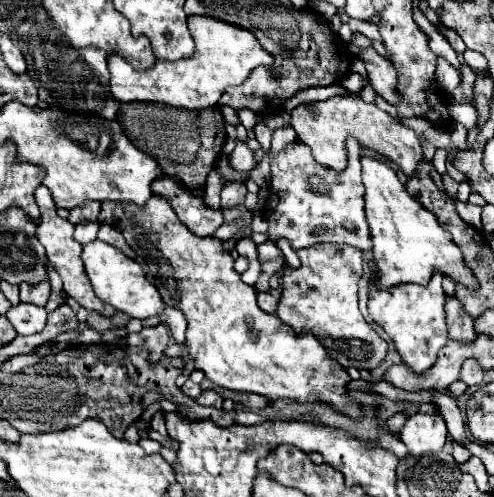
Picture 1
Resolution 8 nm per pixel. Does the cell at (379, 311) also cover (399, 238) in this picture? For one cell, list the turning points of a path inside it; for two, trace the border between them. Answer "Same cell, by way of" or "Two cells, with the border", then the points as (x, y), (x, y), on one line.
Two cells, with the border (376, 270), (380, 273), (377, 283), (382, 288), (405, 283), (426, 285), (430, 281), (433, 271), (436, 270), (439, 270), (444, 275)

